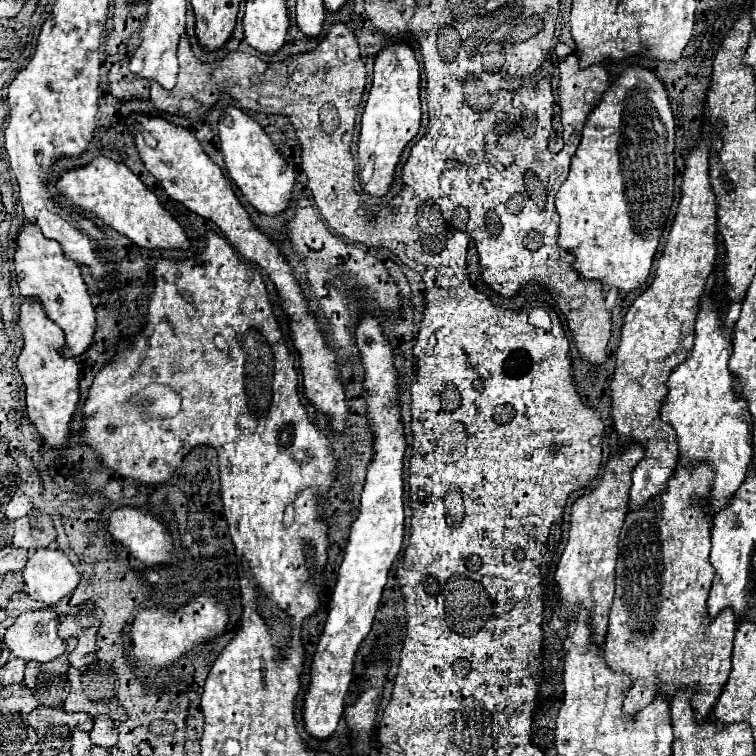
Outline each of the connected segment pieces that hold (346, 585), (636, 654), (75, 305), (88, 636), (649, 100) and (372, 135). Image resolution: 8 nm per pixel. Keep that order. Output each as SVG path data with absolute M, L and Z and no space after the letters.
M364 315L356 329L356 343L362 353L366 369L364 387L368 389L368 425L374 431L374 457L368 467L366 485L362 491L362 505L356 521L350 527L350 539L344 551L344 561L338 569L336 587L328 607L328 619L318 641L312 679L304 695L304 723L310 735L326 739L336 731L336 725L344 711L344 697L352 681L354 657L370 633L374 613L378 609L382 589L388 579L388 571L396 561L402 547L404 533L404 505L402 505L402 457L406 449L404 427L400 423L398 391L396 391L396 369L392 363L392 347L380 331L374 317Z
M678 463L668 479L666 491L656 495L650 507L646 503L640 509L630 509L626 513L618 543L620 557L616 565L616 595L606 633L606 661L612 671L628 673L632 677L632 689L624 699L624 713L628 715L636 715L642 707L646 707L658 695L658 689L662 689L662 693L670 699L676 693L676 687L696 685L700 691L696 693L696 699L692 699L692 707L696 709L696 719L702 721L712 711L730 675L730 655L736 631L734 611L724 609L716 617L710 617L706 605L714 577L708 561L712 527L708 495L712 491L712 479L714 471L708 463Z
M22 223L18 237L16 237L16 255L14 255L14 265L16 265L16 277L20 285L20 295L22 297L36 297L38 301L44 303L46 315L60 325L60 329L66 335L66 347L64 355L66 357L76 357L82 355L88 345L92 343L92 335L96 329L94 321L94 307L90 303L90 295L86 291L86 283L82 279L78 263L70 261L60 243L54 239L46 239L38 227L32 227L32 223Z
M92 625L86 631L82 631L82 635L78 635L78 645L76 649L68 655L68 661L72 667L86 667L94 661L94 653L96 653L96 627Z
M638 63L626 67L618 79L608 87L608 91L604 91L600 103L592 109L592 115L588 115L584 129L582 129L582 139L580 145L570 161L570 173L566 177L566 181L562 183L562 187L556 193L556 209L560 213L560 237L558 237L558 245L566 251L570 251L574 255L574 269L584 277L584 279L598 279L608 287L616 287L620 291L632 291L636 287L640 287L648 275L650 275L650 267L652 267L652 259L656 255L656 247L660 243L662 237L662 229L664 223L668 219L670 213L670 205L672 205L672 197L674 197L674 115L670 109L670 99L666 93L664 83L660 81L660 77L652 71L646 69Z
M406 41L386 45L374 59L372 87L360 121L358 137L358 157L360 165L366 165L368 157L374 155L374 173L364 191L370 195L384 195L392 183L394 169L400 161L404 147L414 139L420 129L420 69L412 47Z

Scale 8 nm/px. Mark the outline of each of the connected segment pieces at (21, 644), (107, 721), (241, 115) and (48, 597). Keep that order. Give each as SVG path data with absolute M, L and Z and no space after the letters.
M52 609L24 611L6 629L4 643L14 657L24 661L52 661L66 651L58 637L58 615Z
M98 715L94 719L94 729L90 731L90 739L94 745L110 749L118 741L118 727L108 715Z
M228 105L218 121L218 137L220 137L220 147L222 147L228 175L246 195L250 205L268 215L276 215L284 211L290 201L296 173L288 165L288 161L278 153L278 149L264 133L264 129L242 109Z
M54 547L34 549L22 571L22 577L28 595L48 605L74 591L80 581L80 573L74 569L68 555Z

